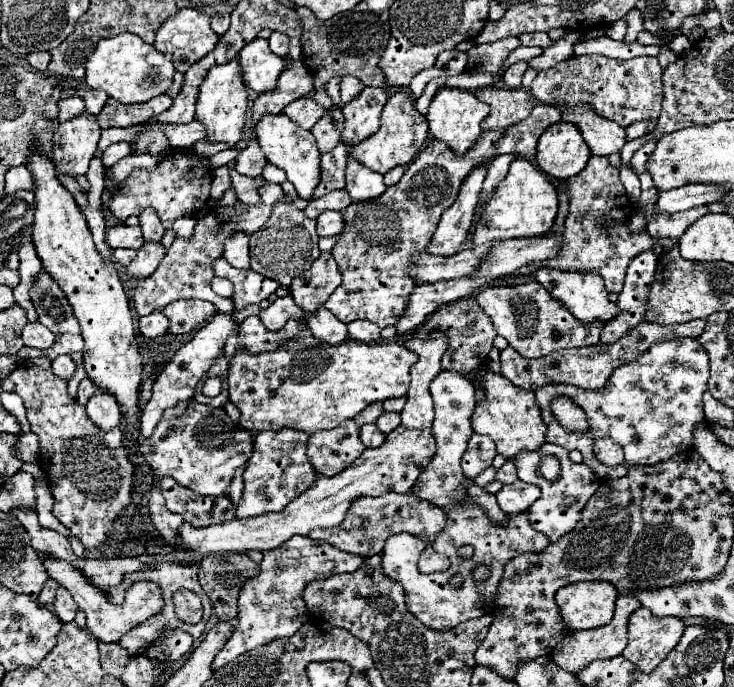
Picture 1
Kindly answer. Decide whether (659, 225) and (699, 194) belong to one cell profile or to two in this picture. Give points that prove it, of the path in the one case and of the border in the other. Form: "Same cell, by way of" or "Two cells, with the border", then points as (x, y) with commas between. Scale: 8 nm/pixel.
Two cells, with the border (653, 215), (672, 214), (682, 211), (688, 211), (688, 209), (693, 209), (694, 207), (701, 207), (704, 205), (707, 206)

